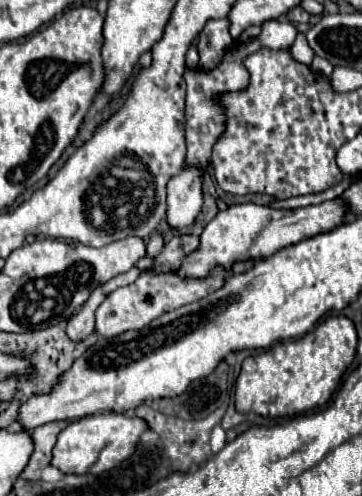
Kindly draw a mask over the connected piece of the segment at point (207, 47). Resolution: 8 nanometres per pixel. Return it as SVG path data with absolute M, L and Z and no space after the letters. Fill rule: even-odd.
M228 19L208 21L204 29L198 33L198 55L202 69L214 69L220 61L224 51L232 45L232 37L228 33Z

